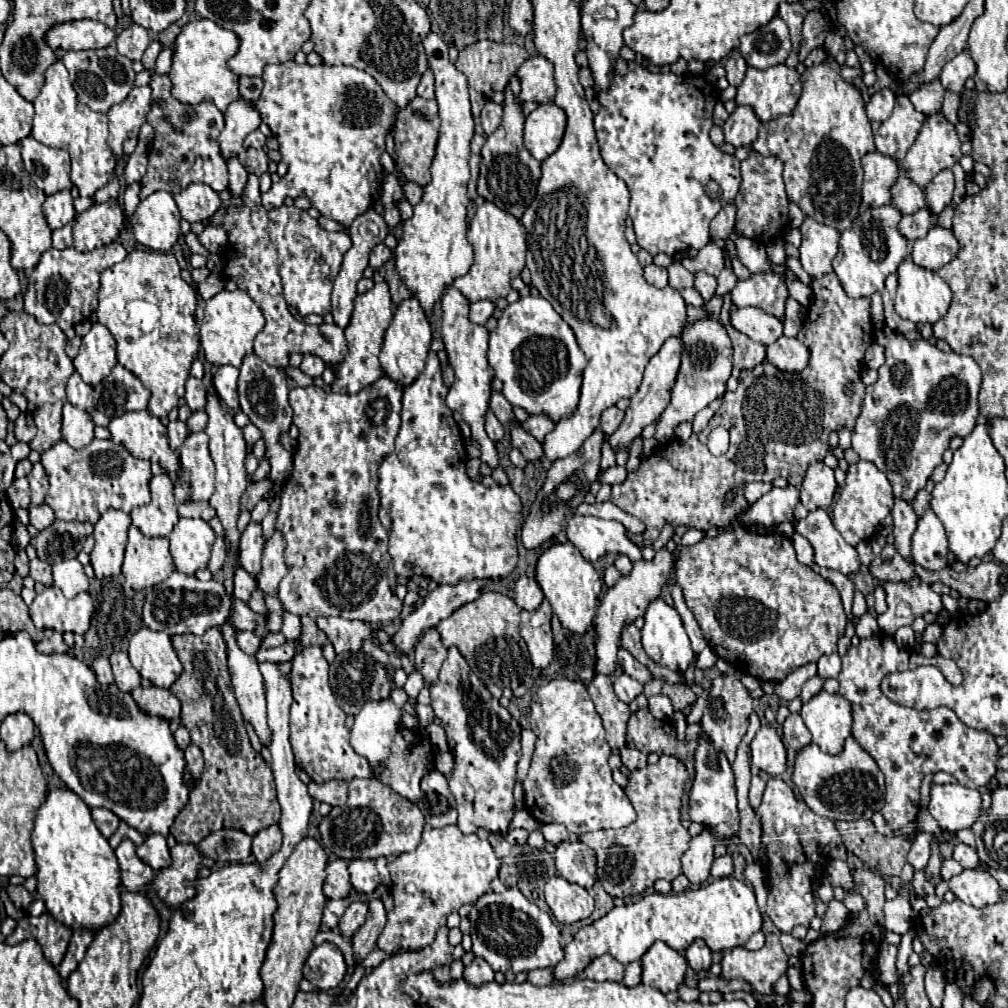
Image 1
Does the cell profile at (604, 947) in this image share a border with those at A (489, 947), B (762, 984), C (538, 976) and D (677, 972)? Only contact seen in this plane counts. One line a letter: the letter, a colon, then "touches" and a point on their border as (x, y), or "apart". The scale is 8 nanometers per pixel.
A: touches (561, 959)
B: touches (734, 947)
C: touches (552, 975)
D: touches (664, 943)

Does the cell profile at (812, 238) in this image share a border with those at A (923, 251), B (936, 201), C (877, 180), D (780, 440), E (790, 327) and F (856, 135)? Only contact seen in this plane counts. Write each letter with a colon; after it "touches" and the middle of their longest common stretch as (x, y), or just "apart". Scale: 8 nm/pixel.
A: apart
B: apart
C: apart
D: touches (822, 276)
E: apart
F: touches (823, 223)

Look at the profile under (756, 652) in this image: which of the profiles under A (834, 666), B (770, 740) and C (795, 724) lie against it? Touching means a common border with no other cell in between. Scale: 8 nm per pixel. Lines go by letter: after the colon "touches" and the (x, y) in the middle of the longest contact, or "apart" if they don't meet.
A: touches (825, 654)
B: apart
C: apart

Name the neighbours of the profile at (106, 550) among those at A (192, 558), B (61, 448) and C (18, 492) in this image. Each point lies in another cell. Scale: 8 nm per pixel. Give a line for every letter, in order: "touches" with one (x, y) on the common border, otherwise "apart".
A: apart
B: touches (114, 509)
C: apart

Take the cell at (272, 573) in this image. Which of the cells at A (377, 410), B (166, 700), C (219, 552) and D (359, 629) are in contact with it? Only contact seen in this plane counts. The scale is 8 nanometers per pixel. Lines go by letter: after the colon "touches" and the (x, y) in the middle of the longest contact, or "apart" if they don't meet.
A: touches (283, 558)
B: apart
C: apart
D: apart

